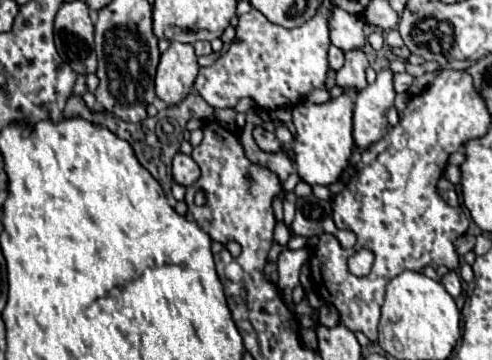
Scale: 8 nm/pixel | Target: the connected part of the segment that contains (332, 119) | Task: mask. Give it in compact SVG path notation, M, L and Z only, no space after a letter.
M342 93L336 99L330 99L322 105L316 103L300 103L292 109L292 123L296 127L294 139L294 163L298 167L300 179L310 185L330 185L336 183L344 165L348 165L348 157L352 155L352 109L354 99L348 93Z

